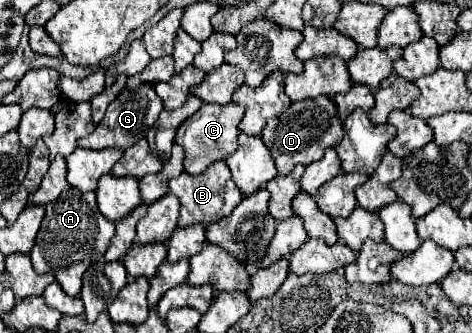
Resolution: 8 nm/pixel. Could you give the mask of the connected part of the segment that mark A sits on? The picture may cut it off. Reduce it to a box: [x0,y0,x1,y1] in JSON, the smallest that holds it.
[29,187,115,295]

